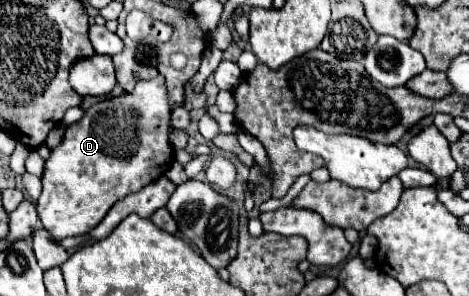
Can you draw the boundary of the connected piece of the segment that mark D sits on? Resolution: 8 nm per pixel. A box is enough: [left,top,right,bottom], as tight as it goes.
[37,77,173,241]

